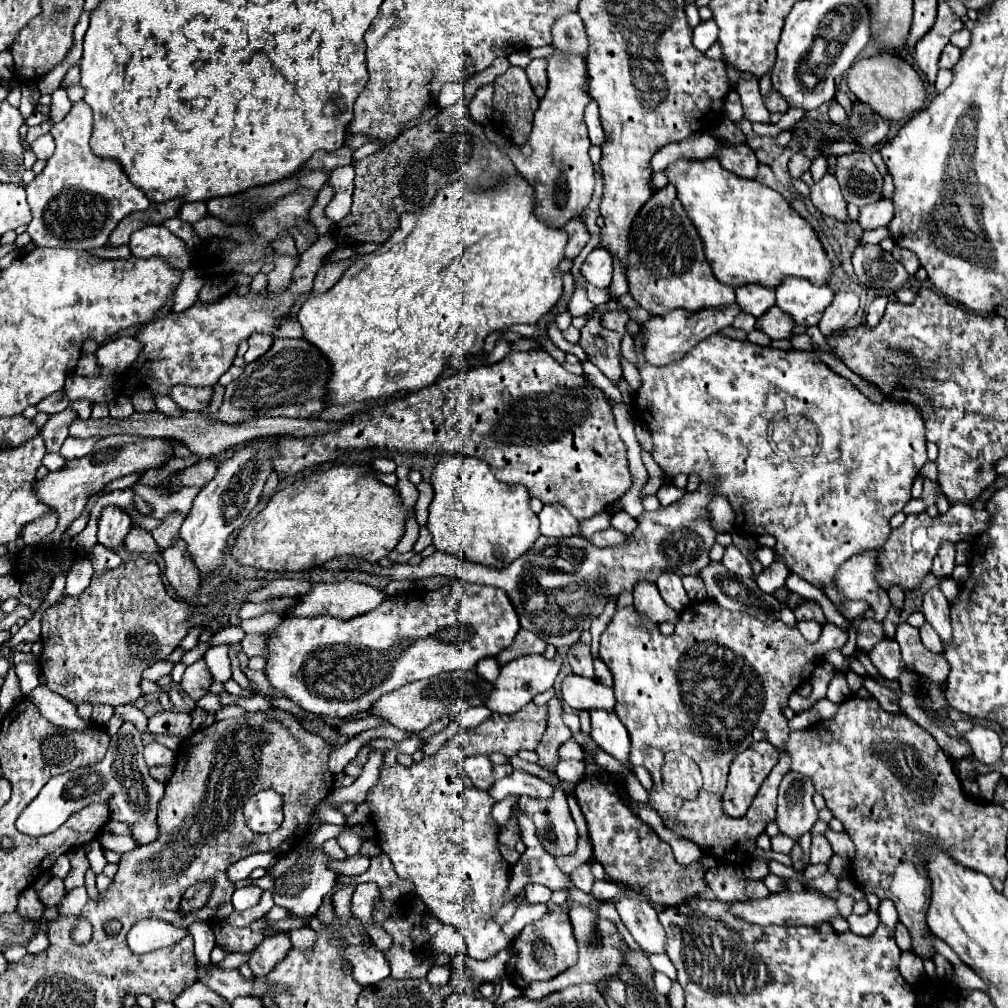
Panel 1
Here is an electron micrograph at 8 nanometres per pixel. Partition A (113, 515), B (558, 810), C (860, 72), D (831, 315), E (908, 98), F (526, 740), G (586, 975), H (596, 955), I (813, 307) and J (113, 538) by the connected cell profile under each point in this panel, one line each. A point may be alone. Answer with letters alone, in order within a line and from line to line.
A J
B
C E
D
F
G H
I

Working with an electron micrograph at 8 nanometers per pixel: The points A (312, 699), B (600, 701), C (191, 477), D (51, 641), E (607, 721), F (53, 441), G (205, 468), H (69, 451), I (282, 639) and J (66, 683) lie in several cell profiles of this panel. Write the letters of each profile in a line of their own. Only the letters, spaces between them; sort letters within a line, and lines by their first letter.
A I
B
C G
D J
E
F
H

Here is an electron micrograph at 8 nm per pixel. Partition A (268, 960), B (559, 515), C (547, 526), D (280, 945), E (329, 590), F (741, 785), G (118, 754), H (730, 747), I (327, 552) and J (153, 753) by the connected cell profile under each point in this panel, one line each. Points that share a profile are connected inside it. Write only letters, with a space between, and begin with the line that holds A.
A D
B C
E
F
G
H
I
J

